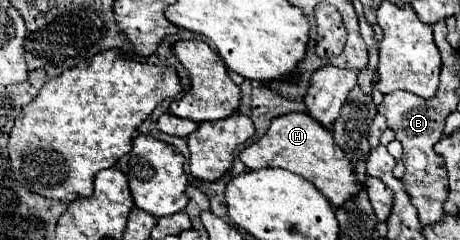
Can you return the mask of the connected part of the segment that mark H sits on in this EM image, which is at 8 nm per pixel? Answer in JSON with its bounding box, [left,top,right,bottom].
[240,114,362,206]

